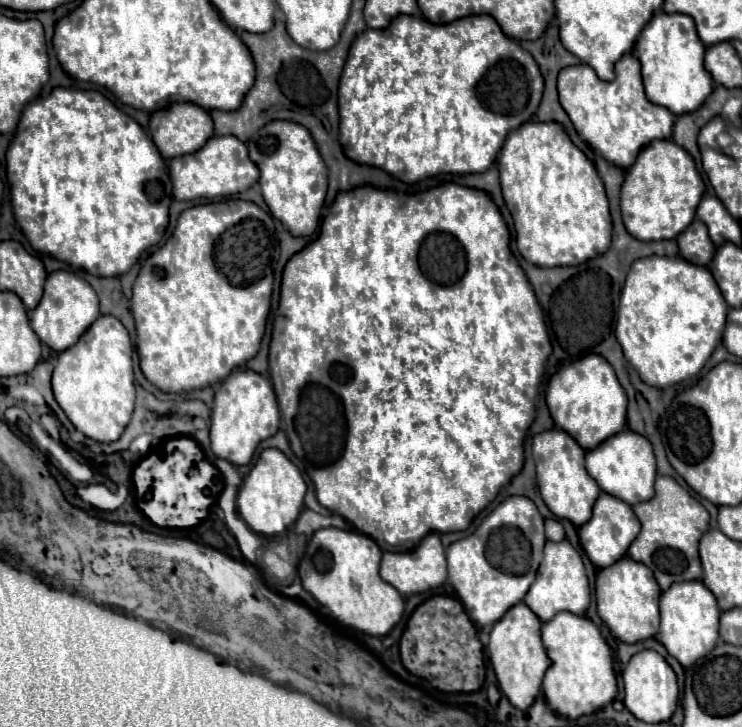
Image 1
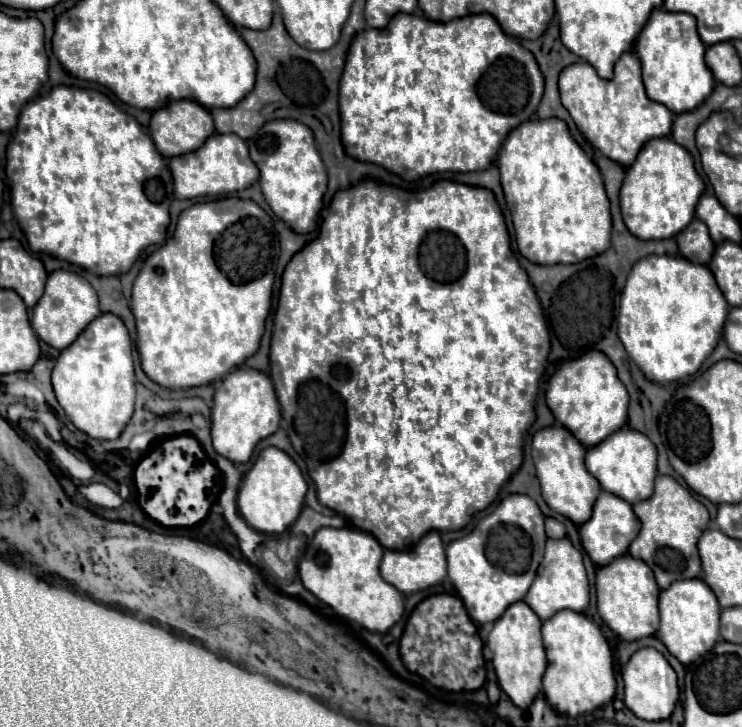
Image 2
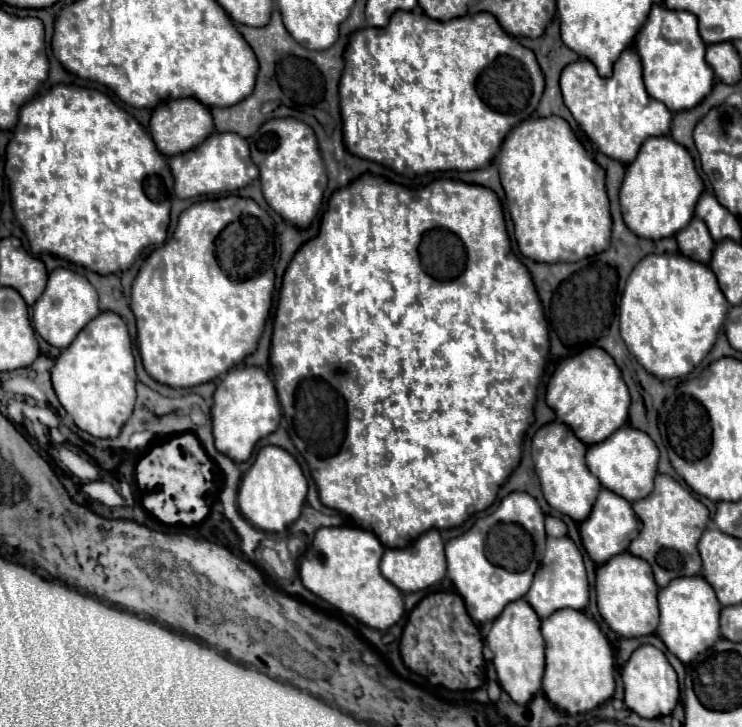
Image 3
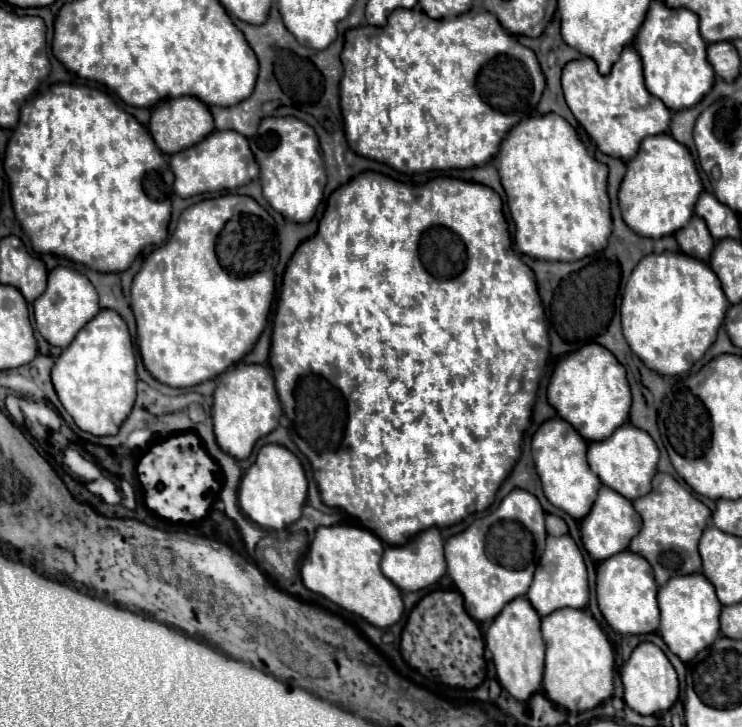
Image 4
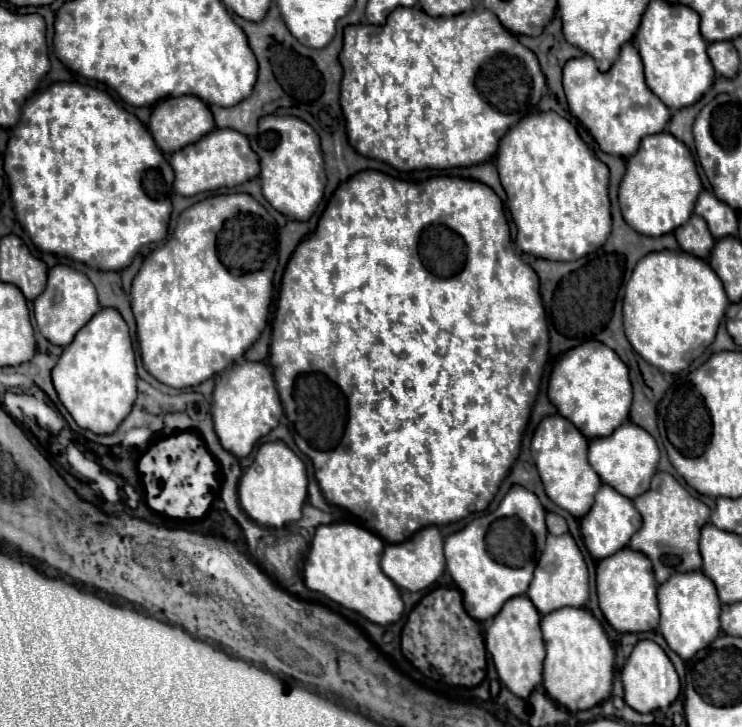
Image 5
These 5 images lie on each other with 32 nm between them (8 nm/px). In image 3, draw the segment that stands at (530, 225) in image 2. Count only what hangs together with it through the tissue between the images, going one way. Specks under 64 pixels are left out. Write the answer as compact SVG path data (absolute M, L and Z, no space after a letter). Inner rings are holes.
M560 116L528 118L508 132L502 142L495 165L506 192L506 204L514 220L518 250L536 262L578 262L608 248L611 239L612 218L606 196L606 170L594 162L584 146L574 136L570 124Z

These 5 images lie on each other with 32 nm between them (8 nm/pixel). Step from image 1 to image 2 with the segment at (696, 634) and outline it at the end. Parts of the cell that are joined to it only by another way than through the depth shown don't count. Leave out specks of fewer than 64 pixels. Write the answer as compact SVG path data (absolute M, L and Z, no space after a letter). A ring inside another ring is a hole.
M686 578L674 580L666 590L660 592L660 628L656 638L664 642L668 652L676 656L682 664L690 664L696 656L702 656L718 642L718 618L720 618L720 604L716 594L702 578Z

